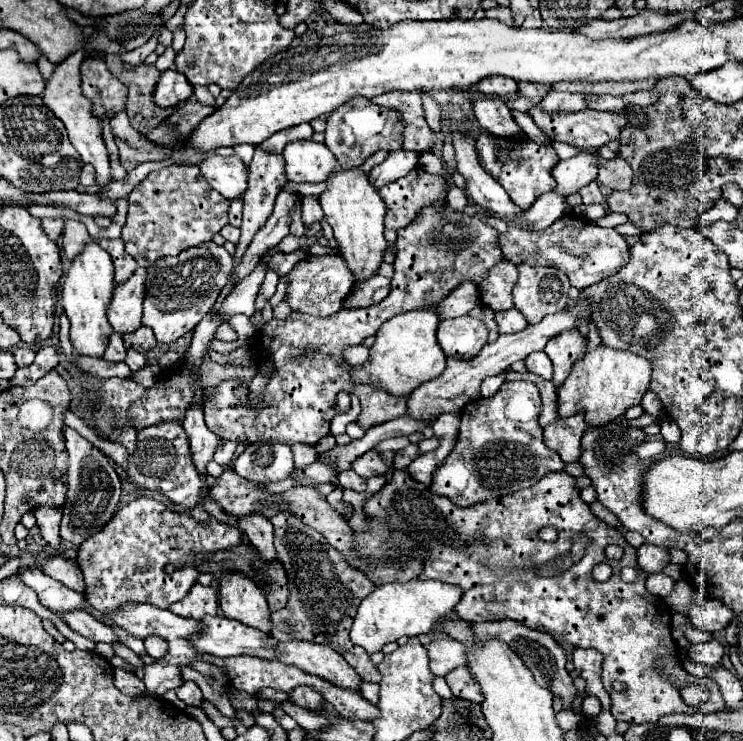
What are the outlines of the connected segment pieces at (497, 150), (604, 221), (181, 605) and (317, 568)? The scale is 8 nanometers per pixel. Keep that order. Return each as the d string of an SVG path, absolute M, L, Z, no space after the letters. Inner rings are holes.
M481 133L477 139L477 157L483 169L493 177L499 179L499 185L507 191L511 201L517 207L531 207L539 195L545 195L555 189L555 179L551 177L551 169L559 161L555 149L551 145L537 145L533 141L507 141L487 133Z
M607 213L605 217L601 219L595 219L591 221L593 225L599 225L599 227L617 227L621 223L627 223L627 215L621 215L621 213Z
M195 583L191 591L183 597L183 601L173 603L169 607L171 613L179 617L191 617L191 619L203 619L205 615L217 615L219 603L217 603L217 591L213 587L203 587Z
M275 515L275 519L271 519L273 527L275 527L275 547L277 547L277 559L281 561L281 565L287 571L289 577L289 603L285 609L279 609L275 613L271 613L271 635L277 641L311 641L311 643L321 643L321 645L329 645L331 649L335 649L339 655L343 655L343 659L359 673L359 677L363 681L371 681L371 683L379 683L381 681L381 673L377 669L377 665L371 661L369 653L363 651L363 647L357 647L351 643L349 639L349 629L351 623L355 619L357 607L363 601L363 597L367 597L375 585L357 569L351 569L347 565L347 561L343 559L343 555L331 547L327 543L327 539L323 539L323 535L319 535L315 529L307 527L301 519L293 519L293 515Z

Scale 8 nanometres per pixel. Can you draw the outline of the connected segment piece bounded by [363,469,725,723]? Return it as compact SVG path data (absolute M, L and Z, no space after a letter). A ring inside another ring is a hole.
M397 469L391 483L367 499L363 509L367 515L377 517L381 523L389 521L391 527L403 529L425 545L429 557L425 561L423 579L445 581L463 591L461 601L453 609L461 619L469 623L513 619L555 635L559 643L601 651L605 657L601 681L611 695L611 713L617 721L655 723L671 713L725 709L715 681L697 679L681 667L677 643L671 637L671 609L667 601L645 589L647 573L639 571L637 549L623 539L619 529L607 527L591 513L589 505L579 497L575 477L549 473L535 483L535 487L461 509L445 497L431 495L431 491L415 483L407 471ZM547 525L559 531L553 543L539 539L539 529ZM575 533L587 533L591 539L583 559L563 575L557 575L557 579L539 577L535 567L565 555L571 549ZM607 545L623 547L623 559L609 559L613 577L605 583L597 583L591 577L591 569L607 561ZM623 567L637 571L633 583L621 579ZM657 665L661 669L657 669ZM613 681L621 681L625 691L615 691L611 687ZM691 683L699 683L711 691L711 697L701 703L701 707L691 707L681 699L679 689Z

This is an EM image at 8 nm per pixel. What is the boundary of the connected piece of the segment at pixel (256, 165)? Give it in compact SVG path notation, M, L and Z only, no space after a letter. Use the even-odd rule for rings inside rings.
M259 147L255 149L255 157L249 165L249 187L243 195L243 225L241 225L241 239L237 243L237 251L233 255L233 261L239 263L245 255L245 249L249 247L249 243L253 241L255 233L267 223L267 217L273 211L275 205L275 197L277 193L285 187L287 183L287 175L285 175L285 159L281 155L273 155L273 153L265 153Z

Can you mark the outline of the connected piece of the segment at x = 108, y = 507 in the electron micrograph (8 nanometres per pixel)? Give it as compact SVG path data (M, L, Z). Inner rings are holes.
M63 425L63 439L69 453L69 491L67 501L63 505L59 535L63 541L69 541L71 545L75 545L75 549L79 549L85 539L95 535L95 531L103 529L111 521L121 497L121 479L107 461L107 457L85 437L81 437L75 429Z

